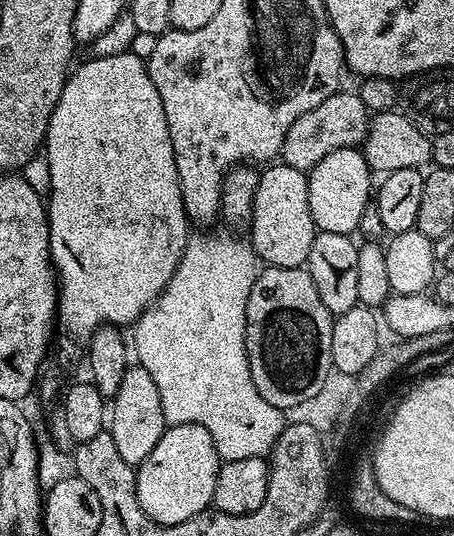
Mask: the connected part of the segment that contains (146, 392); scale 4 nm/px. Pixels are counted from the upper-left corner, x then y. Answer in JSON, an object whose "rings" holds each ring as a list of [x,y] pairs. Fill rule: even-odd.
{"rings":[[[141,365],[127,367],[124,381],[120,381],[120,389],[116,389],[108,407],[108,430],[112,441],[116,441],[116,450],[120,457],[124,457],[128,465],[137,468],[144,461],[144,457],[148,457],[148,453],[156,449],[156,441],[160,441],[167,426],[168,408],[160,405],[160,389],[156,389],[152,373],[148,373],[148,369]]]}

